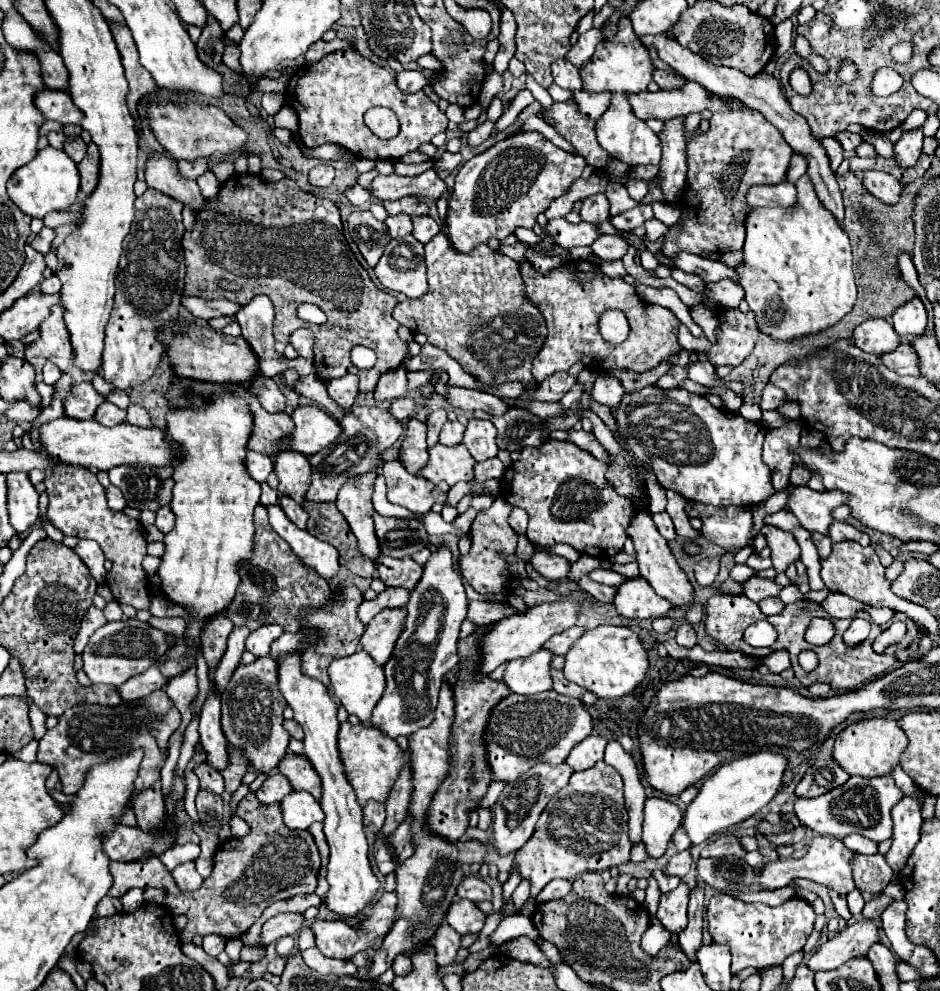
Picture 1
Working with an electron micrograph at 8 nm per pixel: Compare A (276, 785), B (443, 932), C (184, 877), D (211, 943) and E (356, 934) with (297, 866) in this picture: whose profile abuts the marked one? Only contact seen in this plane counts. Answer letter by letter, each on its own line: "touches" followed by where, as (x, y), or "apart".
A: touches (264, 803)
B: apart
C: touches (184, 891)
D: touches (215, 934)
E: apart

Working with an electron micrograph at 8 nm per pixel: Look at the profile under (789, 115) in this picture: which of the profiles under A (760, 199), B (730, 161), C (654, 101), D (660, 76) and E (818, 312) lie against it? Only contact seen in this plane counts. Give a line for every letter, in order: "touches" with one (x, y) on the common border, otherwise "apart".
A: apart
B: touches (772, 124)
C: touches (709, 90)
D: touches (679, 75)
E: touches (821, 200)

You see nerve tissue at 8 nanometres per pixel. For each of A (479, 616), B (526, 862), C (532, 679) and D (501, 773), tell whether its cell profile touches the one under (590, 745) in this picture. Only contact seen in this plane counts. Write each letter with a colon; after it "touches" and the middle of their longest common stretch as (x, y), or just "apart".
A: apart
B: touches (589, 767)
C: apart
D: touches (577, 744)

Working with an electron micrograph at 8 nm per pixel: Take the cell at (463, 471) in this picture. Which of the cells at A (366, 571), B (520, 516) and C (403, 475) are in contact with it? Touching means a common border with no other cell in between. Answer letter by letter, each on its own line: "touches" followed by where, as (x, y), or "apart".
A: apart
B: apart
C: touches (435, 483)

